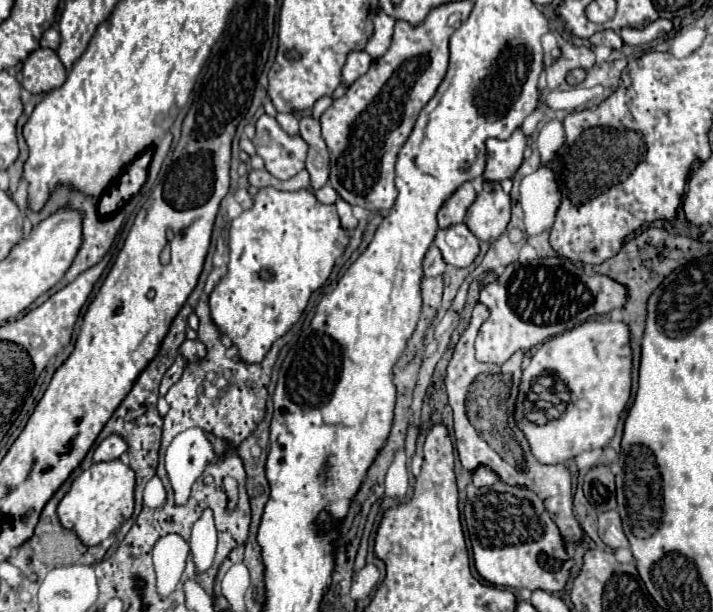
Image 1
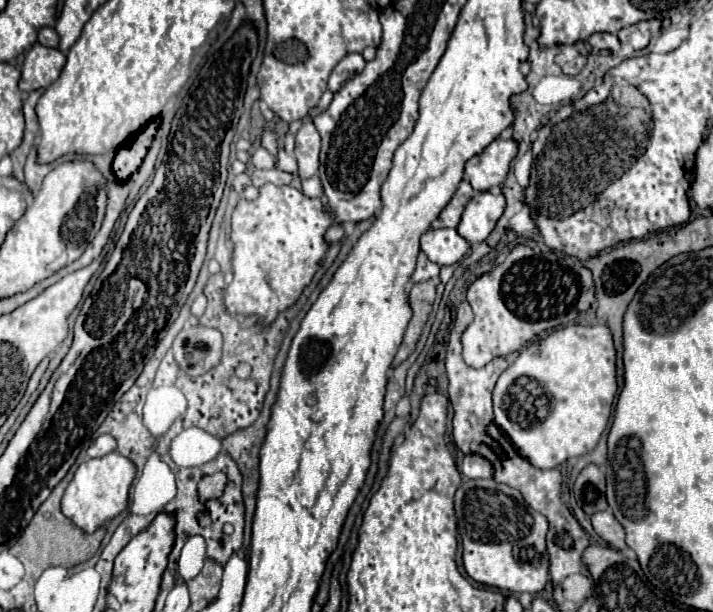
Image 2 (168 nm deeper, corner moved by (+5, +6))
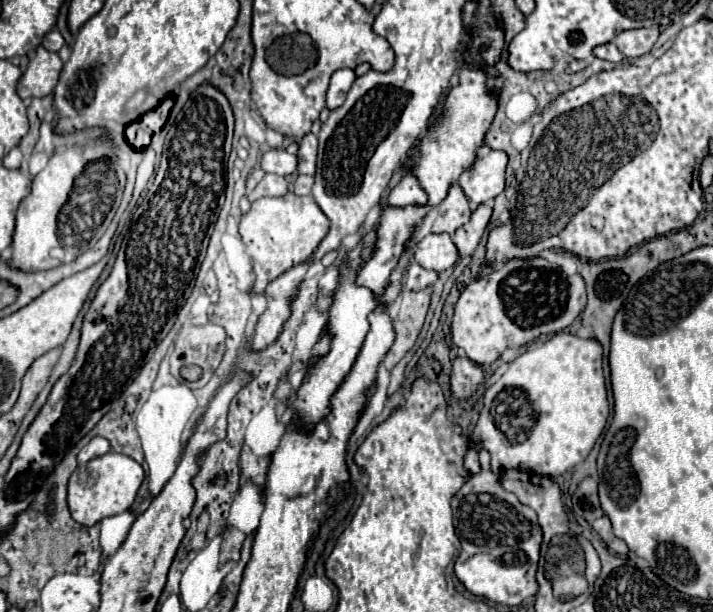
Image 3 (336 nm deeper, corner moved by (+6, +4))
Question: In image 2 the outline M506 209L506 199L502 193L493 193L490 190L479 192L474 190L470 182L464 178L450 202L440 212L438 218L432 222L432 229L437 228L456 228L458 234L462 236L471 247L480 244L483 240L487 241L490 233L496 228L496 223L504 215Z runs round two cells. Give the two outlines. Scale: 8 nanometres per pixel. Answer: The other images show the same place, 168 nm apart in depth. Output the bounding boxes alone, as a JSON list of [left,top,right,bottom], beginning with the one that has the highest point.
[[432,178,477,229],[456,191,506,247]]

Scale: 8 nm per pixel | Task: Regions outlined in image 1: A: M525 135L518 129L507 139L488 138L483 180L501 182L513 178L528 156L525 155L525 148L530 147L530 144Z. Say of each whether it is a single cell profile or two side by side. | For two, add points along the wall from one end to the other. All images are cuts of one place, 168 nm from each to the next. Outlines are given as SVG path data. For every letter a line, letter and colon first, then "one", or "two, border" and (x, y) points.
A: one

